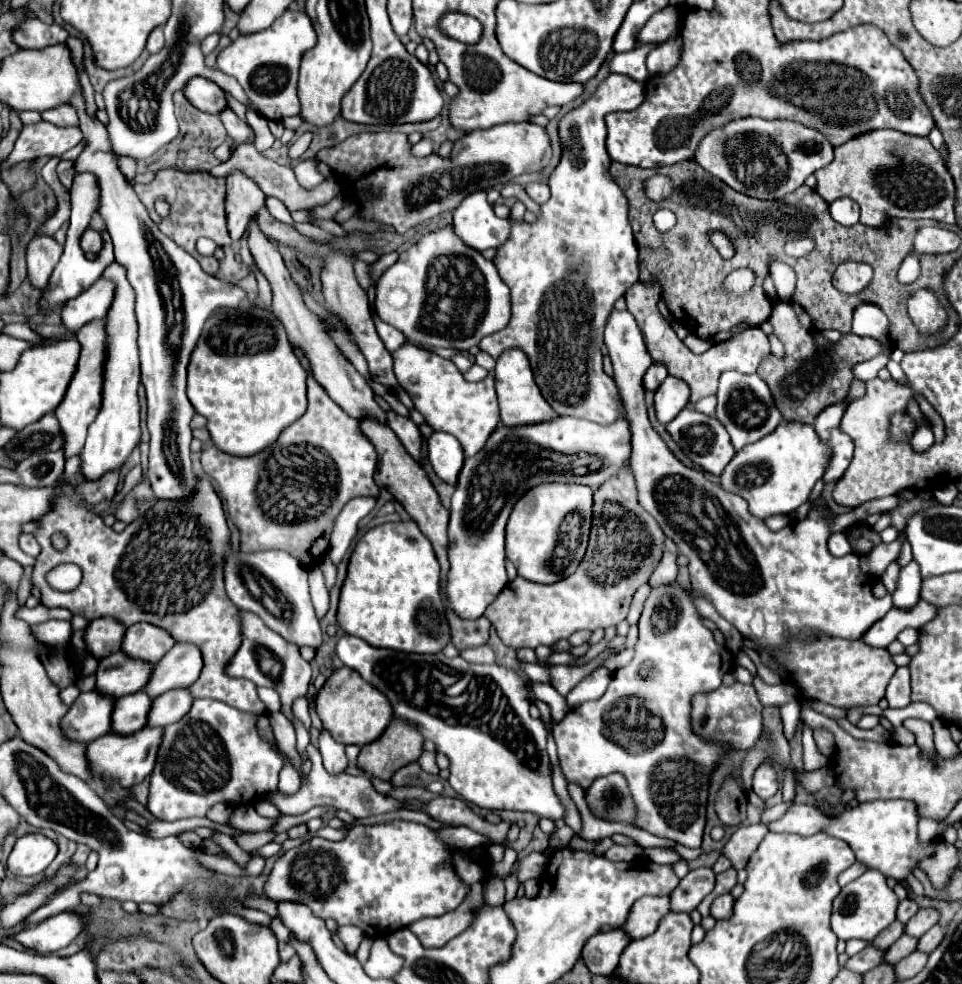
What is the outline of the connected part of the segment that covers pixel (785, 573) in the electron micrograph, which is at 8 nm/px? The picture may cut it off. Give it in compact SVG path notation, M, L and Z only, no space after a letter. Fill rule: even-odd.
M627 310L611 314L605 328L605 344L615 370L613 380L633 434L631 470L637 482L639 504L657 520L665 536L673 538L679 552L689 558L693 590L709 598L715 610L743 636L765 648L761 660L769 668L787 680L785 668L777 664L769 650L785 644L795 634L827 634L857 640L891 610L892 595L875 598L871 594L871 578L861 572L859 556L835 558L829 554L827 538L831 532L825 510L811 510L805 520L771 532L761 518L749 512L741 496L723 490L721 484L707 480L703 470L689 468L675 458L647 418L643 376L653 358L643 346L643 334ZM699 494L715 498L725 510L725 540L719 540L717 524L707 526L691 512L691 498Z

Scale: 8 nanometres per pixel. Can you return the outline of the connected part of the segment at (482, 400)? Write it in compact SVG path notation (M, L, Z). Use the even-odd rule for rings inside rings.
M403 346L395 350L393 368L397 382L411 396L415 408L423 414L425 422L431 428L453 434L461 442L467 458L477 454L485 446L487 438L491 436L491 432L495 432L499 424L493 370L482 381L474 384L465 382L465 378L461 376L461 372L455 368L453 362L415 346Z

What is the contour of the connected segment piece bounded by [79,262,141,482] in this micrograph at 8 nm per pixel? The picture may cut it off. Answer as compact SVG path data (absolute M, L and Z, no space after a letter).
M111 262L105 268L103 278L113 280L117 284L115 300L107 312L109 320L109 364L105 364L105 388L103 388L103 406L95 422L89 426L87 442L79 454L81 458L81 474L87 482L99 480L107 472L119 470L133 448L141 442L139 430L139 356L137 356L138 324L133 316L133 292L129 292L129 282L125 276L125 268L117 262Z

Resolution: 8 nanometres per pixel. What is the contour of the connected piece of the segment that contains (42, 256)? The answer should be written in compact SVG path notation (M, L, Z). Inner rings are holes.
M33 238L27 246L27 278L33 288L45 290L53 268L61 258L63 246L59 246L53 238Z

